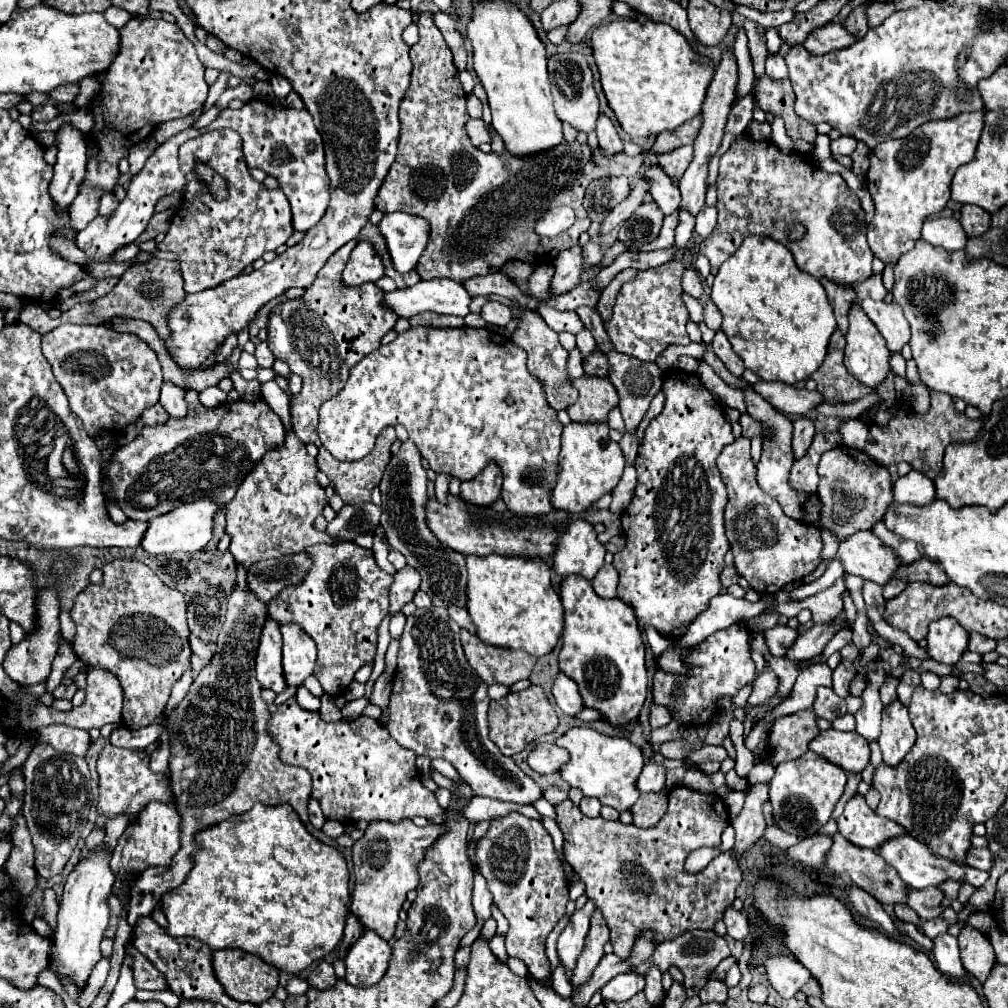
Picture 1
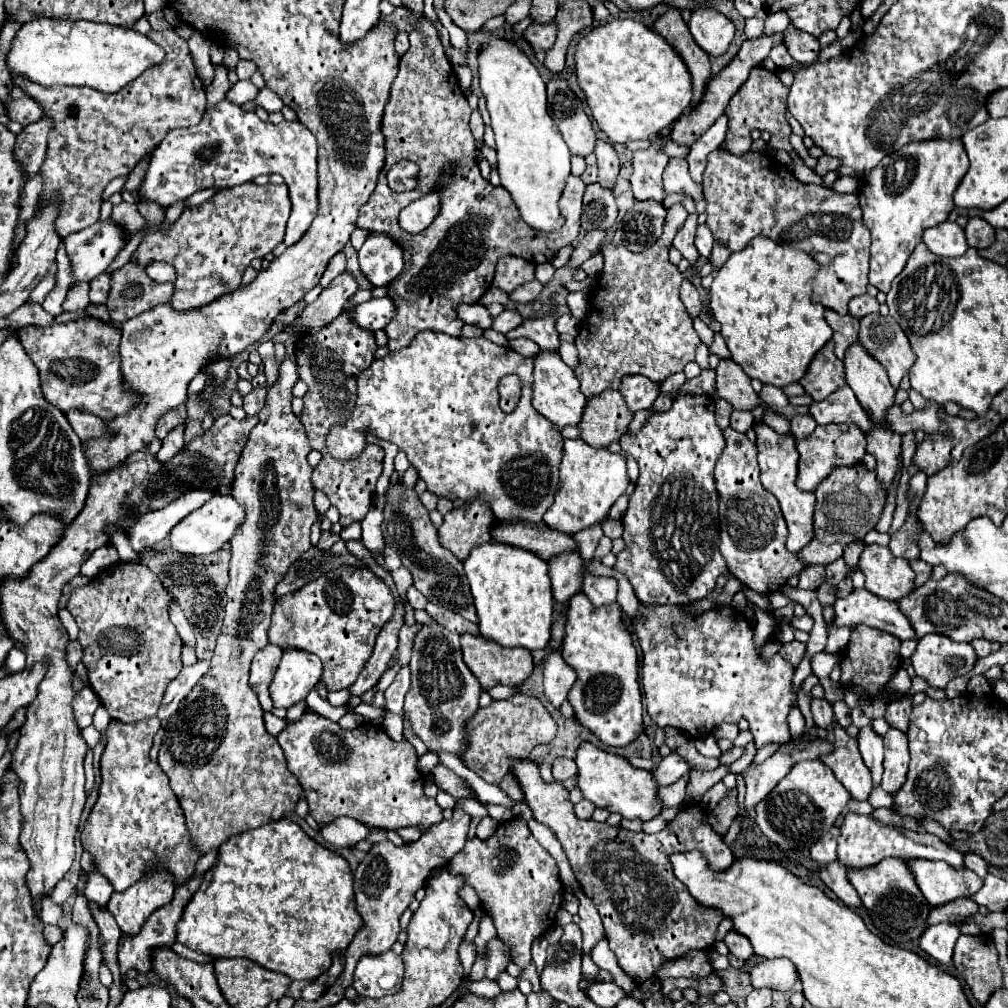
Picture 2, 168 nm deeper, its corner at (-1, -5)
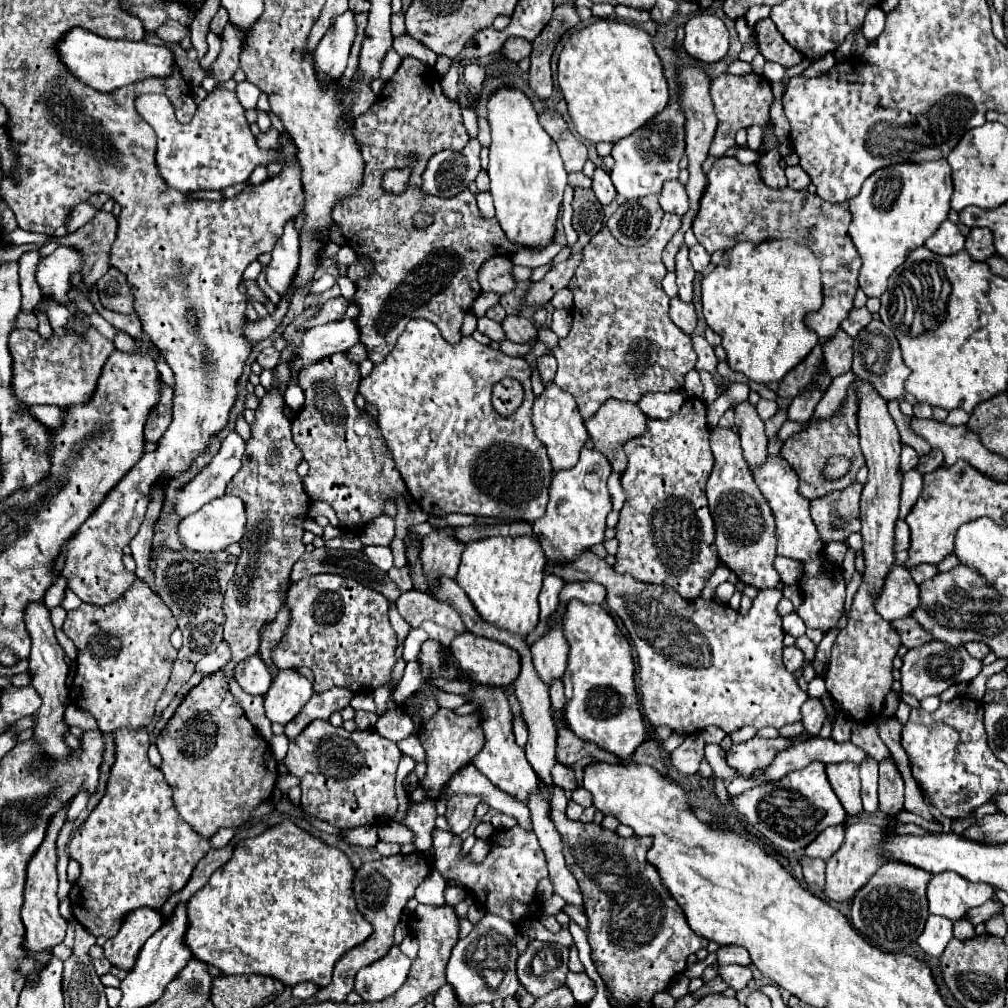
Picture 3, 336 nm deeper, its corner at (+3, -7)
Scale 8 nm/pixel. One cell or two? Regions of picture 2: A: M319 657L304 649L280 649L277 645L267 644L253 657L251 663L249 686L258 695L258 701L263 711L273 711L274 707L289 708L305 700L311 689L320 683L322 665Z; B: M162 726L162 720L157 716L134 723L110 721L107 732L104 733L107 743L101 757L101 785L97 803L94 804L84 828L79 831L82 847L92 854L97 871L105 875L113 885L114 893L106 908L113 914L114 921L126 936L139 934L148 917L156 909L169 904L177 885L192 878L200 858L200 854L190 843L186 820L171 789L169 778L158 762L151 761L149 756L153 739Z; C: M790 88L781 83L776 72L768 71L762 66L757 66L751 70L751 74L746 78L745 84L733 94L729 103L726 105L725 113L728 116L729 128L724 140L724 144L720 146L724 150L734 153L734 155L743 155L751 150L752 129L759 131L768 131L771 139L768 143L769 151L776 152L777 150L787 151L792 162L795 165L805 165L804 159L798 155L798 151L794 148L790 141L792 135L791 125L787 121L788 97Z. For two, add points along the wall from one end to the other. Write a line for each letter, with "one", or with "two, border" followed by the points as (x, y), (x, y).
A: two, border (284, 650), (268, 686), (269, 696), (274, 706)
B: two, border (177, 884), (172, 874), (164, 866), (152, 864), (126, 888), (114, 892)
C: one

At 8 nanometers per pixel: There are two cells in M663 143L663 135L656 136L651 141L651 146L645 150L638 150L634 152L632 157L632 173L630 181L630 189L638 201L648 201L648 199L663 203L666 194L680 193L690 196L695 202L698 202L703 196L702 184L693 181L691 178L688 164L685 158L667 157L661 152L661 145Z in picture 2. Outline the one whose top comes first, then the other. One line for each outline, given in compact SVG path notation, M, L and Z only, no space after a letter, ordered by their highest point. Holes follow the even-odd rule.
M663 135L656 136L651 146L645 150L634 152L632 157L632 173L630 189L638 201L648 199L663 203L666 193L662 174L669 164L670 158L661 152Z
M672 158L662 174L666 194L680 193L698 202L703 196L702 184L693 181L685 158Z

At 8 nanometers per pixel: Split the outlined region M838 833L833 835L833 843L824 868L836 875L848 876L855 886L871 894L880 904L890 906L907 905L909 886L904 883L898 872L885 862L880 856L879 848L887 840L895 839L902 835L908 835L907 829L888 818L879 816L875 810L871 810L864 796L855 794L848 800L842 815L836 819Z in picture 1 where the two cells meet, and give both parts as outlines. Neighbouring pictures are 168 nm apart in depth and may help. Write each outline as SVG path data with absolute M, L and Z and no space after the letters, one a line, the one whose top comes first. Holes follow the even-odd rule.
M855 794L848 800L842 815L836 819L838 833L844 836L853 847L868 848L869 851L879 851L887 840L908 835L907 829L888 818L879 816L871 810L864 796Z
M840 833L833 835L833 843L824 868L836 875L848 876L855 886L871 894L880 904L890 906L907 905L909 886L904 883L898 872L885 862L879 851L869 851L868 848L853 847Z

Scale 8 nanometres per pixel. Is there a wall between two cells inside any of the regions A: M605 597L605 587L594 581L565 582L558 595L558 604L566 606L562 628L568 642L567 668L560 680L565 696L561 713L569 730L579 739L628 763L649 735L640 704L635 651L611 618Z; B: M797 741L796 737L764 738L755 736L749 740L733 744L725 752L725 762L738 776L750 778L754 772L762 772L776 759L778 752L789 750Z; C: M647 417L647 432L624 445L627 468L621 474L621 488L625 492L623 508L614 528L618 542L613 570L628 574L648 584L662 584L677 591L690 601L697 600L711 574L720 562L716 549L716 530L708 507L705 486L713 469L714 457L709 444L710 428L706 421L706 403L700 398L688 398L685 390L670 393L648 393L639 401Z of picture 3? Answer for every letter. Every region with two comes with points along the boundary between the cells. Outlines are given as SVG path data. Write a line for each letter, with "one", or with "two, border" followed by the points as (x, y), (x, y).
A: two, border (565, 605), (572, 599), (604, 605)
B: one
C: two, border (687, 397), (680, 408), (668, 418), (647, 418)

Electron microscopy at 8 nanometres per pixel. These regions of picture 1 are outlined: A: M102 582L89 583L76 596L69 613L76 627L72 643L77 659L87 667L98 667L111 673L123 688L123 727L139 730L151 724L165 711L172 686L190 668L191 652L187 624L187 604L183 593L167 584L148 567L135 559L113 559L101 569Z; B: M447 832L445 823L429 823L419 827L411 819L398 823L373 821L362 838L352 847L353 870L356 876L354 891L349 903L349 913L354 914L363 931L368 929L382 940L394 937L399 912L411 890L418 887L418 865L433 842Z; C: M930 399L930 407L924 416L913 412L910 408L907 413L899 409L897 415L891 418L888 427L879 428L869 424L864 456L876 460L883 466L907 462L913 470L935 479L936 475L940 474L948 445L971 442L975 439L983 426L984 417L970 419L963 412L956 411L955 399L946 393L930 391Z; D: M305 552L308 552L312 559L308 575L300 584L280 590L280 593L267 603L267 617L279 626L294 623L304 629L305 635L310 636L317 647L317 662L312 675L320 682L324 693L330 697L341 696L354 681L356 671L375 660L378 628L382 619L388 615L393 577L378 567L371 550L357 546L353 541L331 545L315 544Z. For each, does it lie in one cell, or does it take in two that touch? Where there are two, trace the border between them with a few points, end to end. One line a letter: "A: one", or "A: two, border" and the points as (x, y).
A: one
B: one
C: one
D: one

